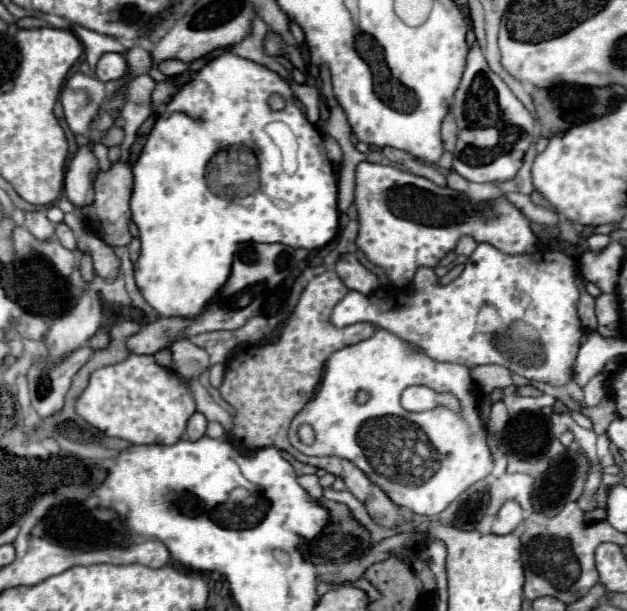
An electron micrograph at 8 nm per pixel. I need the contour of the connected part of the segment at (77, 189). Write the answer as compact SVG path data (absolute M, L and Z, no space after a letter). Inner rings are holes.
M81 146L67 170L65 176L65 196L77 206L83 208L93 198L91 182L95 180L95 174L99 170L97 158L93 156L91 146Z

